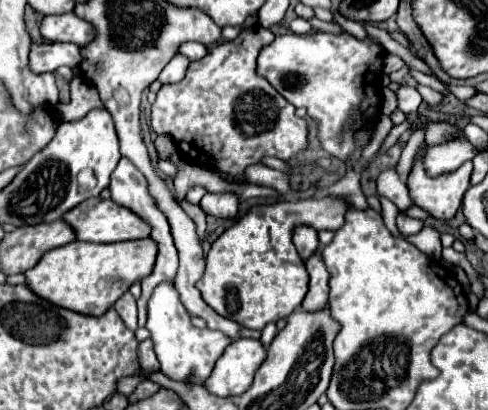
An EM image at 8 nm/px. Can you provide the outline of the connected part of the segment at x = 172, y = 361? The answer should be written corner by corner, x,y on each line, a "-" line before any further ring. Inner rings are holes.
165,280
161,282
147,304
147,330
151,332
151,340
155,344
155,354
161,362
161,370
171,380
187,380
191,378
195,384
205,382
205,378
211,374
217,358
223,354
227,344
231,342
225,334
219,334
217,330
199,330
191,324
187,310
183,310
183,304
177,298
175,282

